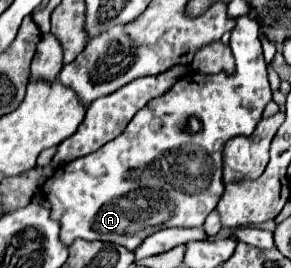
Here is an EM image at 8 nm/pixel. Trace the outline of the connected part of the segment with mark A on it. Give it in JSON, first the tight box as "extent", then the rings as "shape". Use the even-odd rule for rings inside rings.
{"extent":[43,17,271,251],"shape":[[[239,17],[237,27],[231,31],[231,45],[237,65],[235,75],[195,73],[191,79],[179,79],[163,97],[149,101],[147,107],[131,119],[117,139],[109,141],[87,157],[79,157],[59,167],[55,175],[45,181],[43,195],[51,203],[51,217],[61,223],[61,241],[65,245],[71,245],[75,239],[109,241],[135,251],[149,235],[161,229],[203,225],[205,217],[217,207],[225,191],[221,167],[225,141],[237,135],[251,135],[255,125],[261,121],[265,105],[271,101],[271,87],[267,81],[267,65],[259,43],[257,21],[251,17]],[[187,145],[195,145],[195,149],[207,149],[207,153],[211,153],[211,161],[215,161],[215,179],[211,177],[211,185],[207,185],[203,193],[195,193],[195,197],[187,197],[187,193],[179,193],[179,189],[167,185],[167,149],[187,149]]]}

